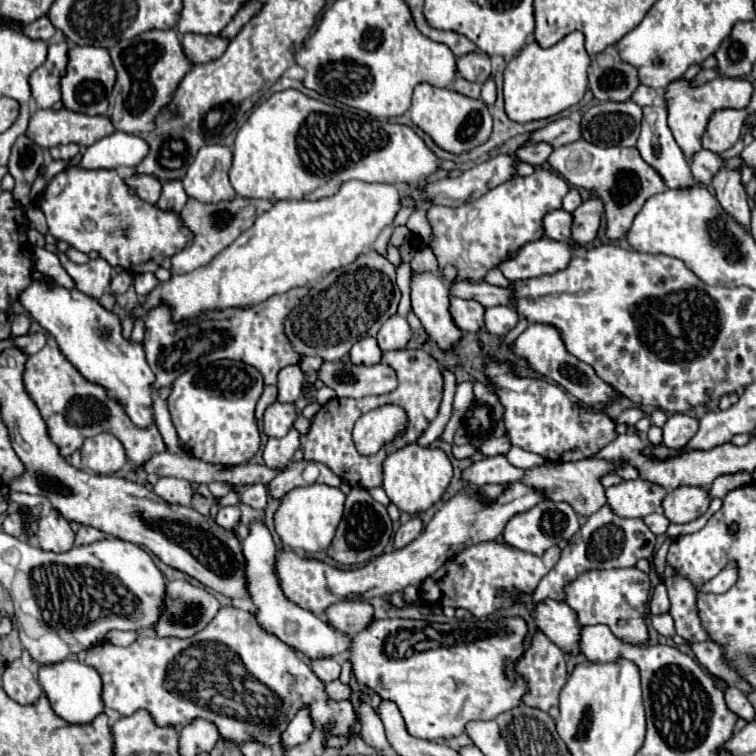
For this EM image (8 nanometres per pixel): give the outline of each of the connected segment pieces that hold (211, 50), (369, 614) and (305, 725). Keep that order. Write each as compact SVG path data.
M187 33L181 37L181 47L193 65L207 63L221 57L223 51L227 49L227 43L229 43L227 39L221 39L217 35Z
M339 601L335 605L331 605L327 611L327 621L329 625L333 625L335 629L347 633L347 635L355 635L363 629L367 629L367 625L371 625L373 621L373 607L365 601Z
M301 707L295 713L295 717L289 721L287 729L281 733L281 745L283 747L297 747L297 745L301 745L309 739L313 729L315 727L313 727L313 721L311 721L309 707Z

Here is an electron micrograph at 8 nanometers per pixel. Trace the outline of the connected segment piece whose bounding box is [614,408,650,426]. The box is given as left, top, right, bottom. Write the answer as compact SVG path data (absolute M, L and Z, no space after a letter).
M630 408L625 410L618 418L614 419L616 424L627 424L634 426L641 418L650 417L650 414L641 408Z

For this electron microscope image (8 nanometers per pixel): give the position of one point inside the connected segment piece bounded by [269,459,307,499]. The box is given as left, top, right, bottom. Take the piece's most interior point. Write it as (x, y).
(292, 476)

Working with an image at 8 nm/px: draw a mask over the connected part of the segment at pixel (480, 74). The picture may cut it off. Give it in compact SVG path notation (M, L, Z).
M481 51L467 53L467 55L459 57L457 59L457 69L467 81L477 81L477 83L485 83L489 79L489 75L491 75L489 57L485 53L481 53Z

